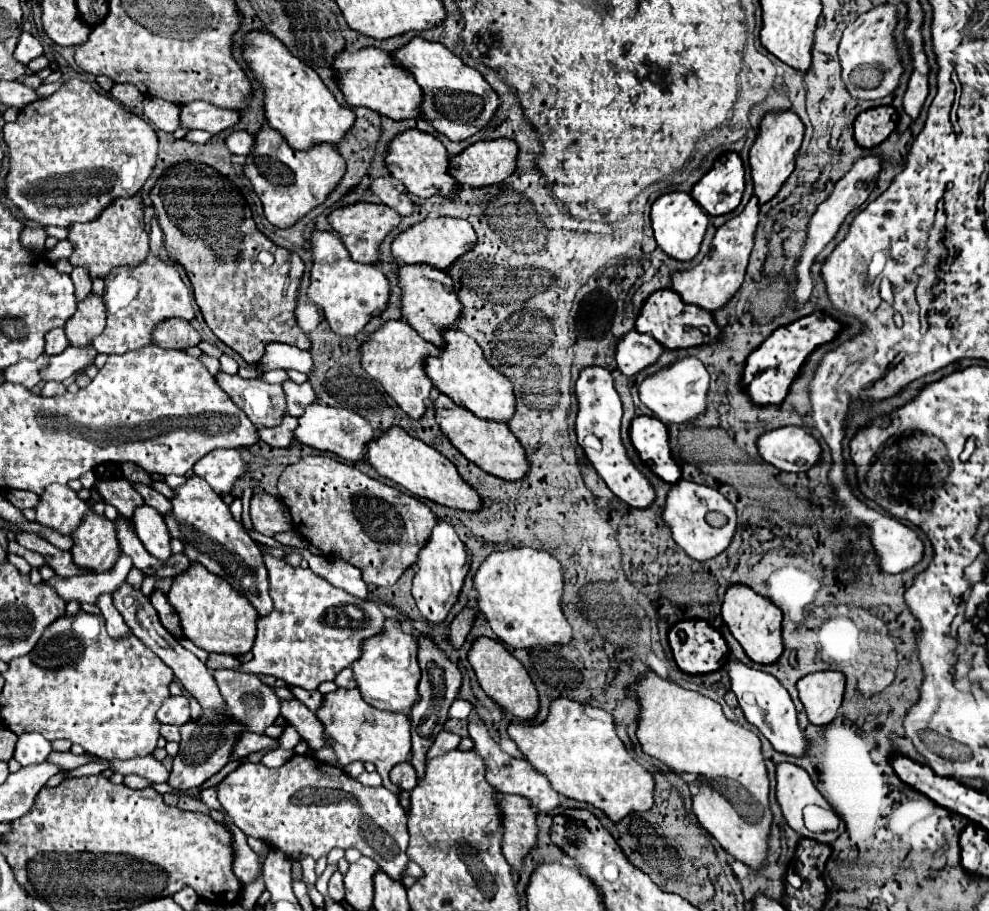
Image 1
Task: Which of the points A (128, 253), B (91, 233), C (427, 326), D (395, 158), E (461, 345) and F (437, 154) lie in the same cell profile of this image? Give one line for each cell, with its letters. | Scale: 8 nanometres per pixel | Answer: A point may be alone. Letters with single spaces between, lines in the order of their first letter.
A B
C
D F
E

